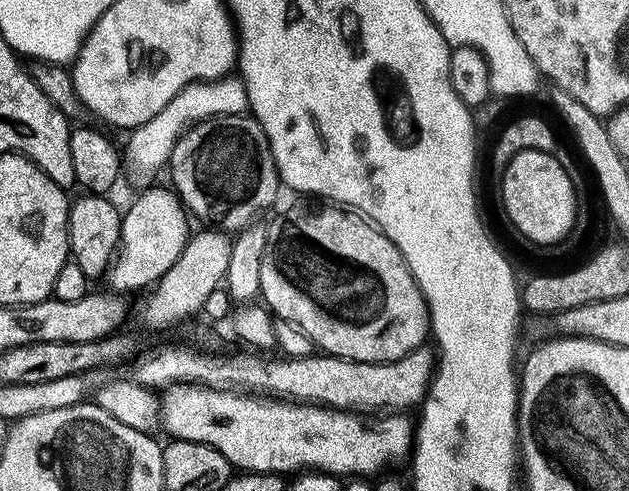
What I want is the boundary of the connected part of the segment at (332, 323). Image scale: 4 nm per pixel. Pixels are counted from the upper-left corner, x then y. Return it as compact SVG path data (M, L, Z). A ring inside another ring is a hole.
M323 204L320 210L302 210L295 206L288 212L287 218L279 218L272 221L265 240L264 255L261 256L260 286L259 294L268 310L275 318L280 318L286 322L292 322L301 333L315 343L322 353L332 354L335 358L348 358L354 362L392 362L401 360L409 352L420 349L424 345L423 341L429 338L429 319L427 316L427 301L423 299L415 277L411 275L411 270L405 264L397 244L389 240L379 230L379 227L368 222L362 214L352 212L338 204Z

